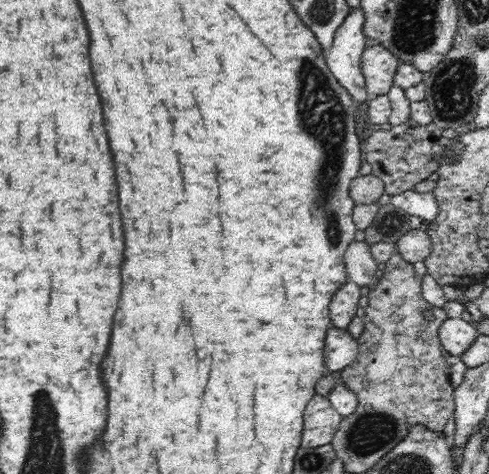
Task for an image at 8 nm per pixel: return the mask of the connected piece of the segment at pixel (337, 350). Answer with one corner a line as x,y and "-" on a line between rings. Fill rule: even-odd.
329,327
324,346
324,366
328,374
351,364
357,358
358,348
357,339
347,329

